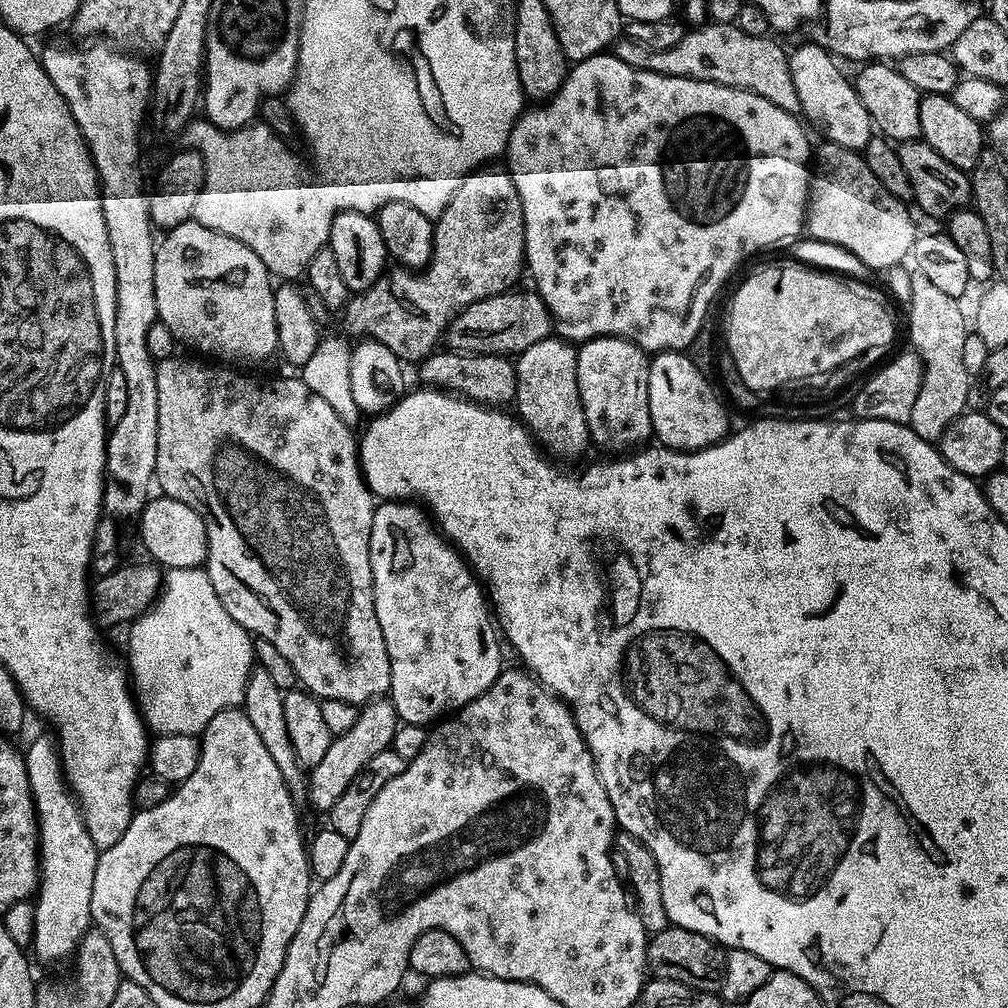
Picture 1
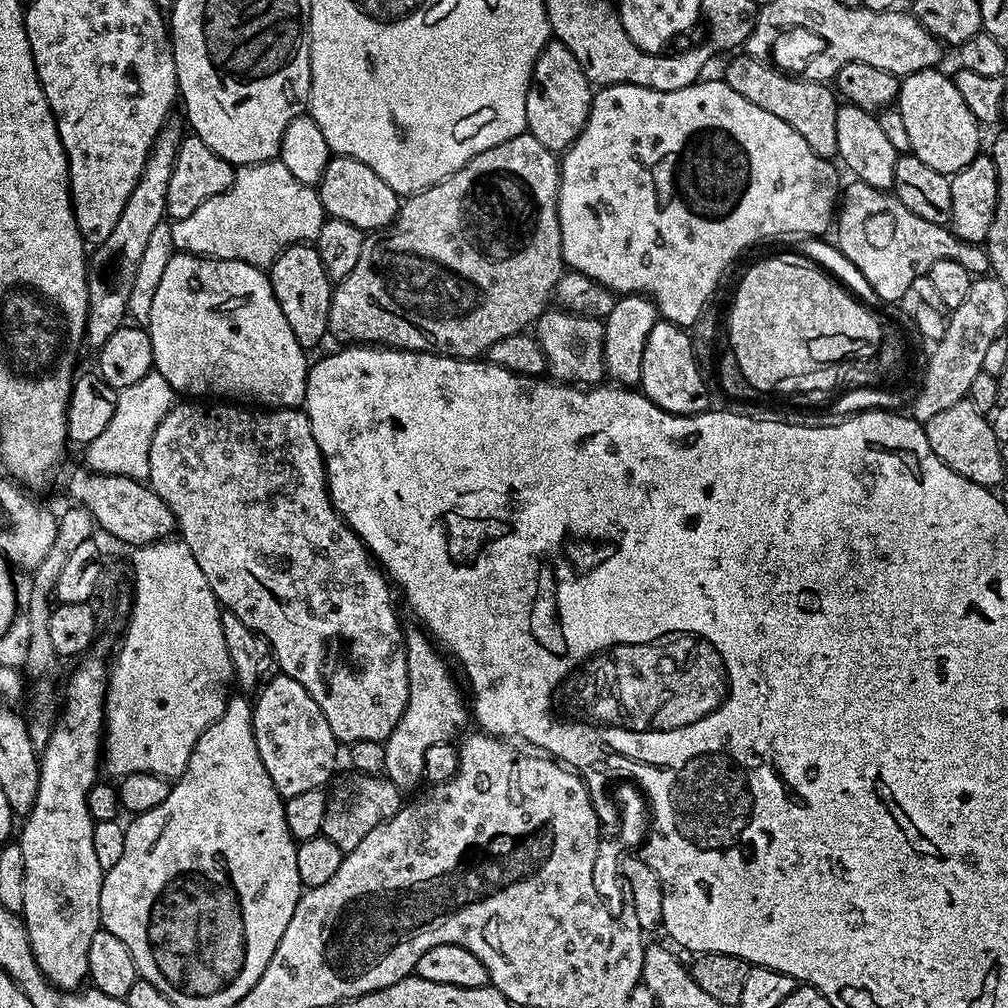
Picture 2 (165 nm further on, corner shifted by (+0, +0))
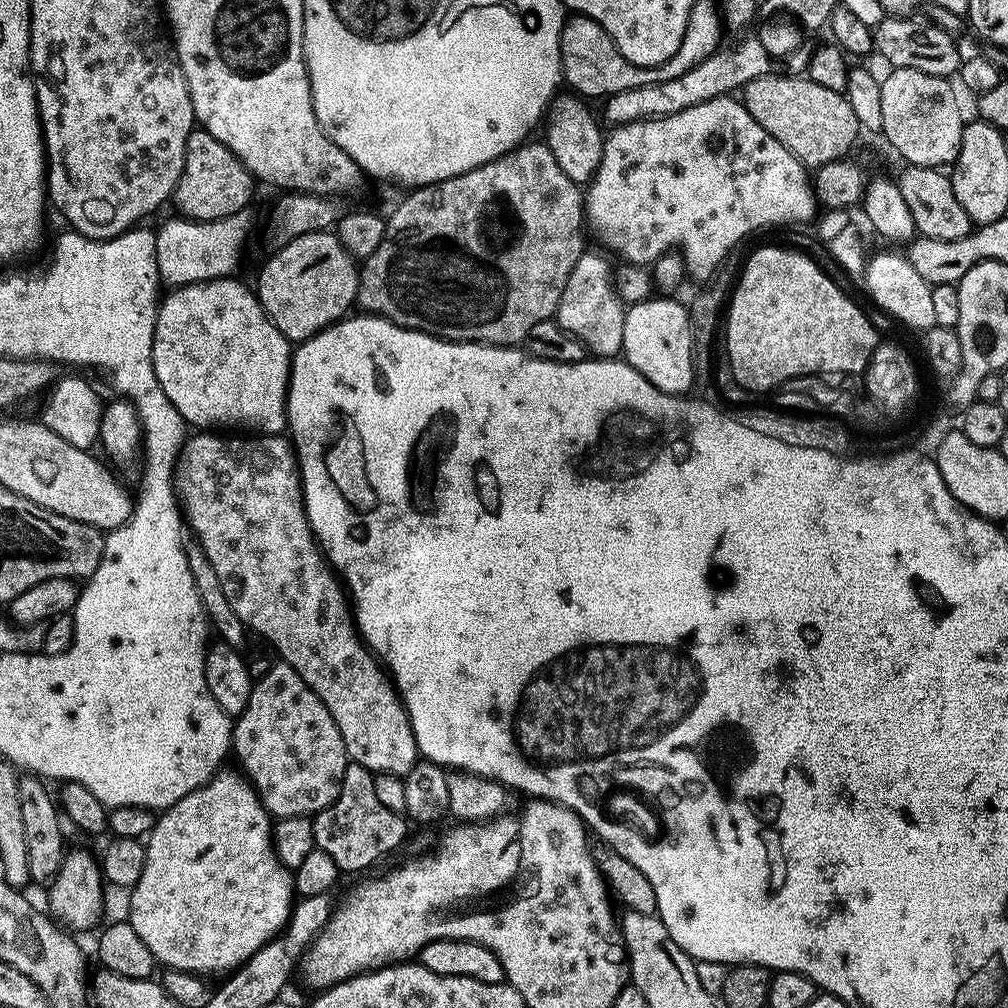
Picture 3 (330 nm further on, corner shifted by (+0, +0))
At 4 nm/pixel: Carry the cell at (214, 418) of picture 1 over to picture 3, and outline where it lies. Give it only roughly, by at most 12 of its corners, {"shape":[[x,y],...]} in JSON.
{"shape":[[284,434],[185,439],[174,487],[234,614],[351,763],[412,727],[312,535]]}

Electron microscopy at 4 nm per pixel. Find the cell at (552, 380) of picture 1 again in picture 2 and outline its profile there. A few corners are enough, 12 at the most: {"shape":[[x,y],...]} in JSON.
{"shape":[[546,310],[534,335],[547,375],[573,386],[605,379],[600,320]]}

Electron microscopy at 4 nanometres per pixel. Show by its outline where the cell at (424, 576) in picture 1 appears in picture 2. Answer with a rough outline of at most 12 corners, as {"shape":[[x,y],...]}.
{"shape":[[405,633],[406,710],[383,743],[401,792],[470,718],[427,633]]}

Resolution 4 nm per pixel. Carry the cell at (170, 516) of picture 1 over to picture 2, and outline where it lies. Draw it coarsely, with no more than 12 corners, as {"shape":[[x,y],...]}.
{"shape":[[81,466],[68,480],[99,531],[131,546],[177,531],[147,483]]}

